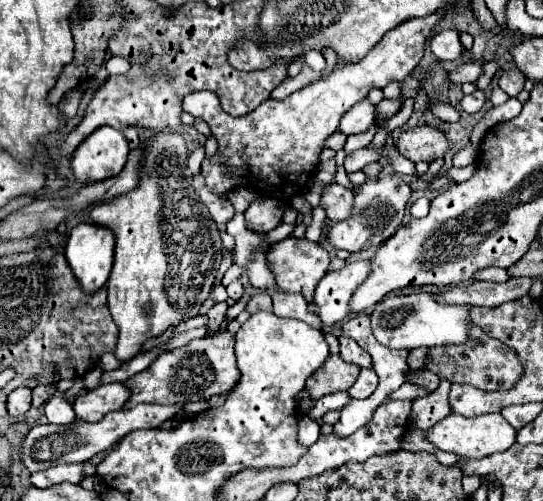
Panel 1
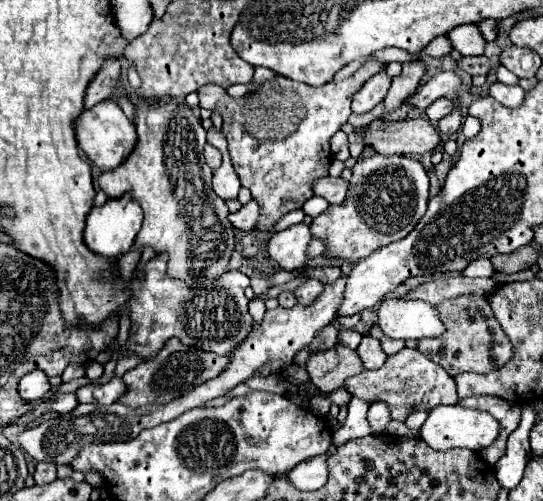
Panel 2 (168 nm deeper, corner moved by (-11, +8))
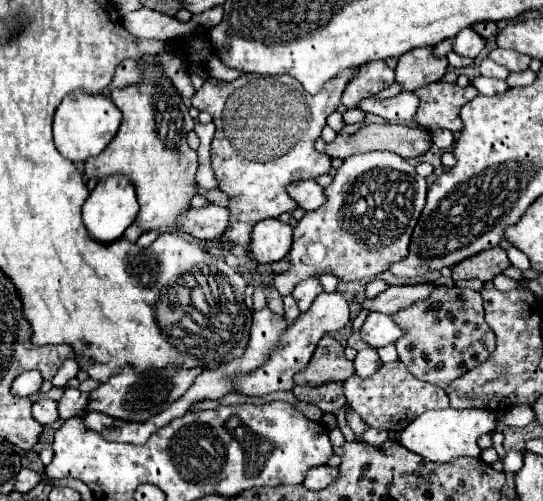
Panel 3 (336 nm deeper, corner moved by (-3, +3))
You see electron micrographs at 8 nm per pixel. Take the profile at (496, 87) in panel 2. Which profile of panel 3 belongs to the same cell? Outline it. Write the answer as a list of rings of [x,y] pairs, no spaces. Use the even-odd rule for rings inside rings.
[[[476,77],[472,81],[472,85],[478,89],[480,95],[486,95],[486,97],[494,97],[494,95],[502,95],[508,91],[508,85],[506,81],[498,81],[498,79],[492,79],[492,77]]]

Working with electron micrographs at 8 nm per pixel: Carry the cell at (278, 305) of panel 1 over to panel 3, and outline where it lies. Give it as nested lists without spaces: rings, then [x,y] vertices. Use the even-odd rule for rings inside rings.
[[[308,277],[308,279],[300,281],[300,283],[294,287],[292,297],[296,299],[300,311],[304,313],[304,311],[310,309],[310,305],[314,303],[314,299],[316,299],[320,293],[322,293],[322,285],[318,283],[318,279],[316,279],[316,277]]]

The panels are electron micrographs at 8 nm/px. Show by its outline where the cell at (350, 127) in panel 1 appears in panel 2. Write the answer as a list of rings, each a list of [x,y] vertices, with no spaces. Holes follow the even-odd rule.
[[[380,70],[378,74],[374,74],[352,98],[352,112],[354,114],[370,112],[380,100],[386,98],[390,84],[392,84],[392,78],[386,74],[386,70]]]

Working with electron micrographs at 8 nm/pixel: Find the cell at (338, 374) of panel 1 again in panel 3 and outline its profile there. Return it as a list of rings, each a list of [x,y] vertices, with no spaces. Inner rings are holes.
[[[326,334],[320,339],[306,371],[296,373],[294,381],[296,385],[316,387],[332,381],[344,381],[350,375],[354,375],[354,365],[346,359],[344,347],[332,335]]]

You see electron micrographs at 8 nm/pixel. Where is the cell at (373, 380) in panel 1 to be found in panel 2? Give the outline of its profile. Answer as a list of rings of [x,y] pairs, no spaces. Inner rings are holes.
[[[404,348],[398,354],[388,356],[382,368],[378,370],[364,370],[356,376],[350,376],[344,382],[344,388],[354,396],[368,404],[384,402],[390,408],[390,418],[404,422],[416,410],[432,410],[440,404],[456,404],[456,384],[438,364],[432,364],[422,352],[414,348]]]

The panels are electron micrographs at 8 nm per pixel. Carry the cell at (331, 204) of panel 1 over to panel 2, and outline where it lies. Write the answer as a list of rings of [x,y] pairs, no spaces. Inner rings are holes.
[[[324,176],[312,184],[312,192],[320,198],[324,198],[328,204],[342,204],[348,190],[348,182],[342,178]]]

